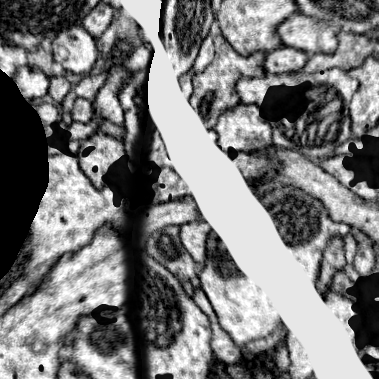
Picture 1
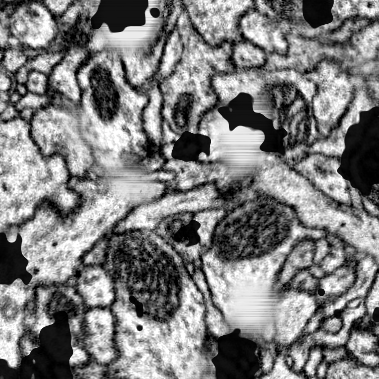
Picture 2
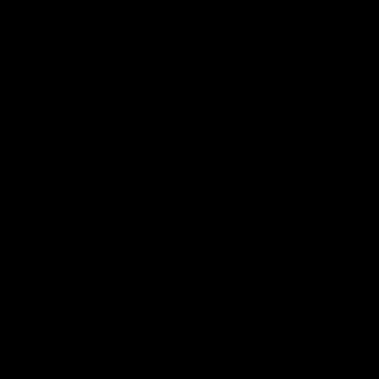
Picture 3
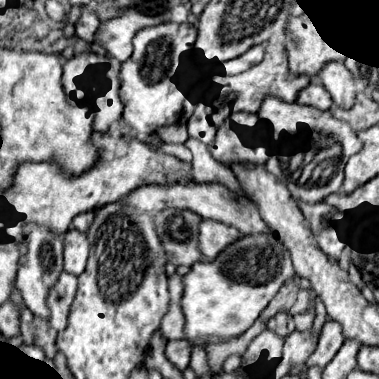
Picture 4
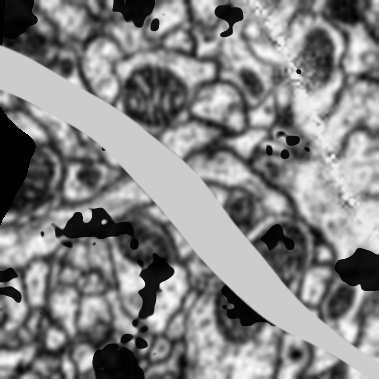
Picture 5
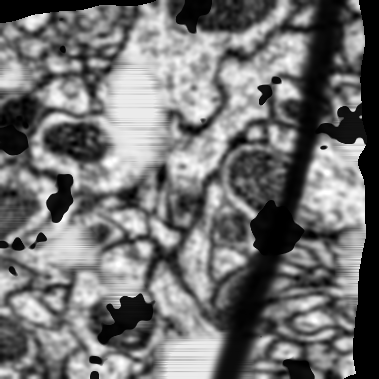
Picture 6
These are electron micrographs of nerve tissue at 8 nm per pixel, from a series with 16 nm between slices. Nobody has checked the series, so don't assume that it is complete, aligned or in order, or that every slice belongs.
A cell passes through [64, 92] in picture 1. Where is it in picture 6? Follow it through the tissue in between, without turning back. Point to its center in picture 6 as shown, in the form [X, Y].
[32, 46]

